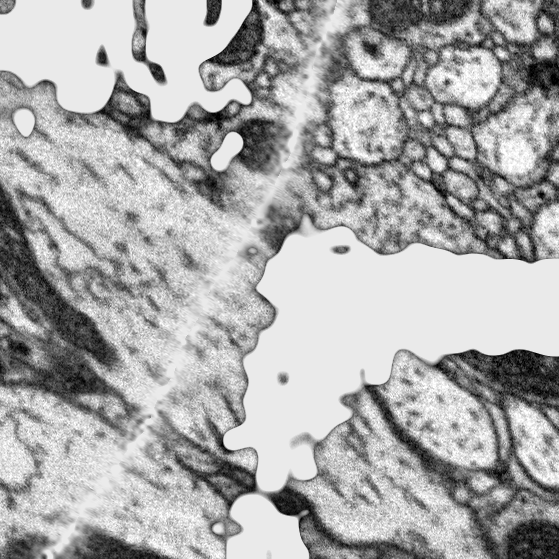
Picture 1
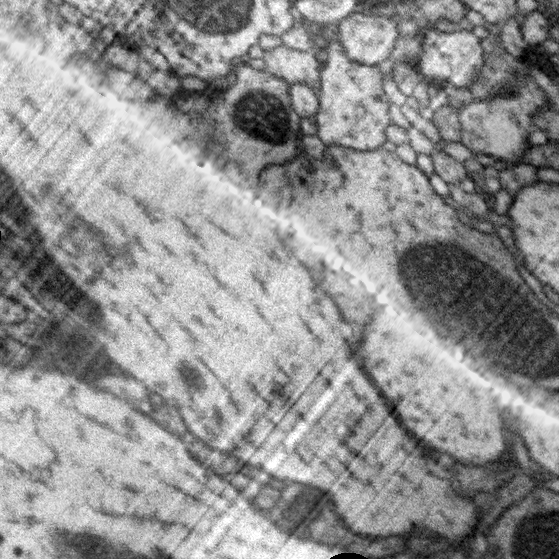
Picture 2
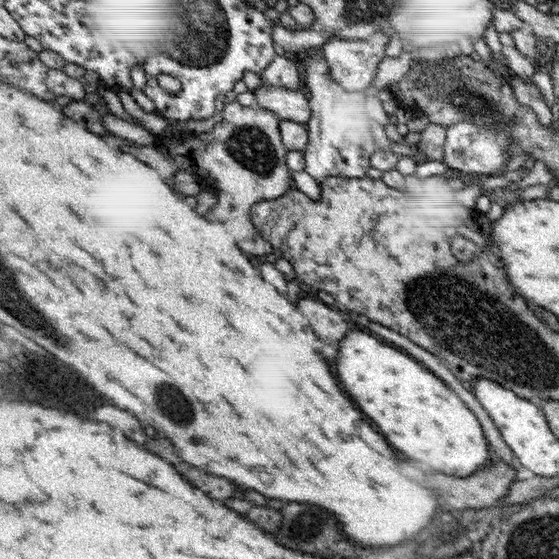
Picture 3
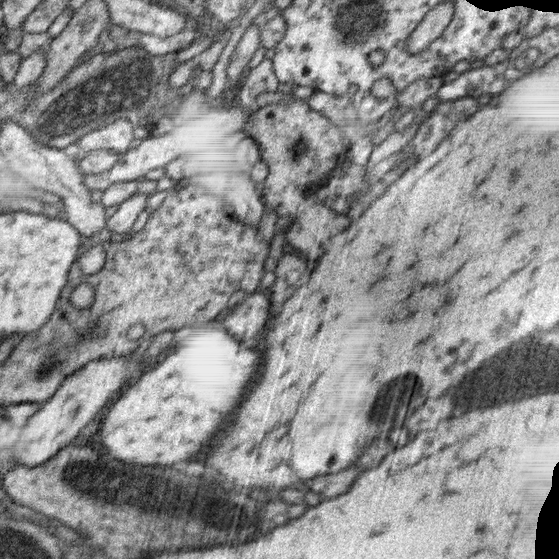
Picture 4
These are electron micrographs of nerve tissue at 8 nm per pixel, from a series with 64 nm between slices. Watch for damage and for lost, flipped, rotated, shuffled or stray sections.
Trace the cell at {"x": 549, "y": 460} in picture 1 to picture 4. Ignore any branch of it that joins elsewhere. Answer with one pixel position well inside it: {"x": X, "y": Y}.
{"x": 76, "y": 404}

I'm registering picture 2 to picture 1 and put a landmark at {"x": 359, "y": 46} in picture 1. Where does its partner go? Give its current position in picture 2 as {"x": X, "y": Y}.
{"x": 344, "y": 32}

